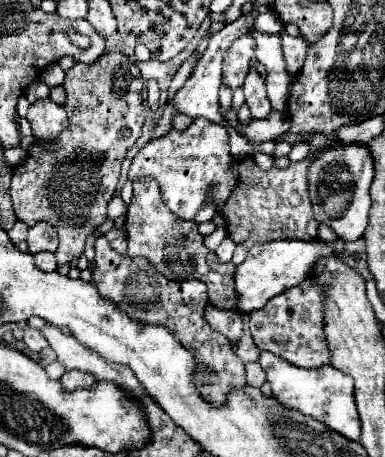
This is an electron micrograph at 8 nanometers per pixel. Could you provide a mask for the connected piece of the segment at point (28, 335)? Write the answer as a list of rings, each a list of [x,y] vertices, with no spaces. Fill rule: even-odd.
[[[25,326],[23,328],[23,342],[25,342],[25,346],[31,350],[31,352],[41,352],[41,350],[45,350],[49,344],[47,344],[47,338],[37,330],[37,328],[33,328],[33,326]]]

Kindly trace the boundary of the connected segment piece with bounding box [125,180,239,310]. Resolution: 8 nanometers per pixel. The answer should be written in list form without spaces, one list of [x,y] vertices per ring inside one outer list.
[[[135,180],[133,182],[133,200],[127,210],[125,220],[127,232],[127,253],[129,256],[147,258],[157,272],[163,276],[183,282],[183,280],[203,280],[213,284],[213,306],[223,310],[237,310],[237,292],[235,292],[235,264],[219,264],[219,258],[213,250],[205,246],[205,236],[197,230],[197,222],[187,222],[169,212],[159,196],[159,186],[155,180]]]

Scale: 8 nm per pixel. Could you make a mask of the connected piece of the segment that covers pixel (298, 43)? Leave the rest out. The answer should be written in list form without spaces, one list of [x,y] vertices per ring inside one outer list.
[[[283,34],[283,56],[285,56],[287,70],[291,74],[297,74],[303,68],[303,62],[305,62],[309,46],[311,44],[307,40],[303,40],[303,36],[293,38],[289,34]]]

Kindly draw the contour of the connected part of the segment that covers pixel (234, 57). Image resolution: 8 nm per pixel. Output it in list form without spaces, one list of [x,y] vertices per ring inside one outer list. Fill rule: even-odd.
[[[251,34],[241,36],[223,60],[223,84],[229,88],[241,88],[249,72],[249,62],[255,58],[255,38]]]

